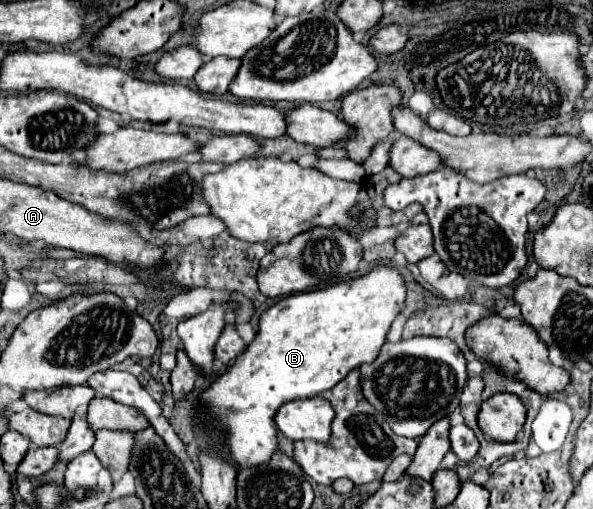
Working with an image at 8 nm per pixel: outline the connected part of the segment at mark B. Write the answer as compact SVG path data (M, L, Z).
M375 266L365 276L337 282L315 292L291 294L263 312L257 338L235 360L235 364L229 366L229 370L201 394L201 402L207 408L205 418L217 424L227 434L227 448L233 462L237 466L259 466L263 462L269 462L273 452L277 450L277 428L273 416L283 402L319 396L359 364L373 362L387 338L393 320L405 304L405 294L405 280L397 268Z

